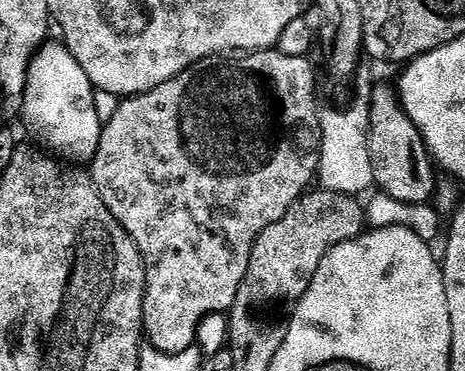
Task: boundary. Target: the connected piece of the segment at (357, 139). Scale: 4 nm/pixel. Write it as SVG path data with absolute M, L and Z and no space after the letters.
M361 83L357 98L345 112L335 112L324 119L321 130L321 154L318 166L320 185L340 194L361 195L374 185L372 155L370 154L370 104L374 85Z

